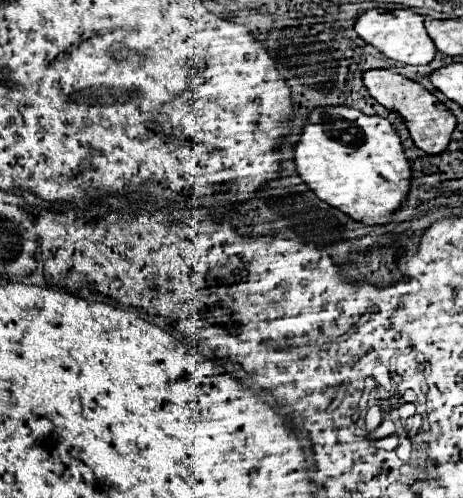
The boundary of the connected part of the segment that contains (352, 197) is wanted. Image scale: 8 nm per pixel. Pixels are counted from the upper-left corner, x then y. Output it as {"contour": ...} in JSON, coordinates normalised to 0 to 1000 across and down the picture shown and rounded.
{"contour":[[[683,213],[670,221],[648,281],[635,289],[635,329],[652,365],[704,410],[739,422],[786,450],[834,450],[842,430],[877,402],[886,378],[886,329],[868,305],[864,277],[825,233],[790,233],[756,213]]]}

